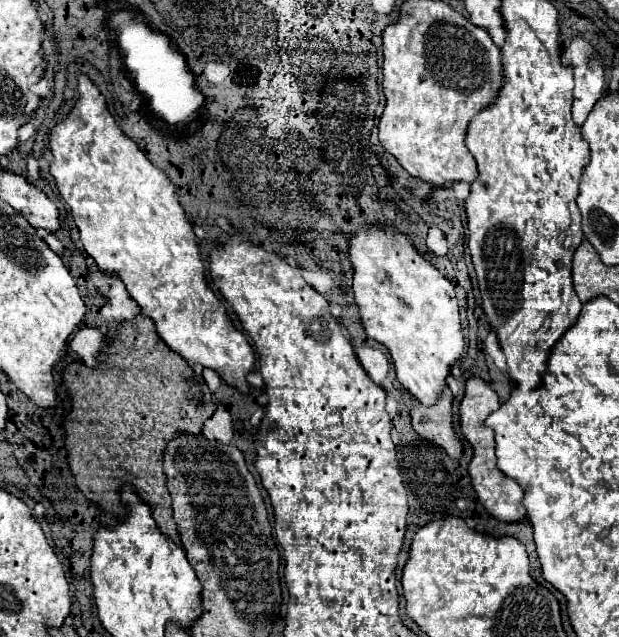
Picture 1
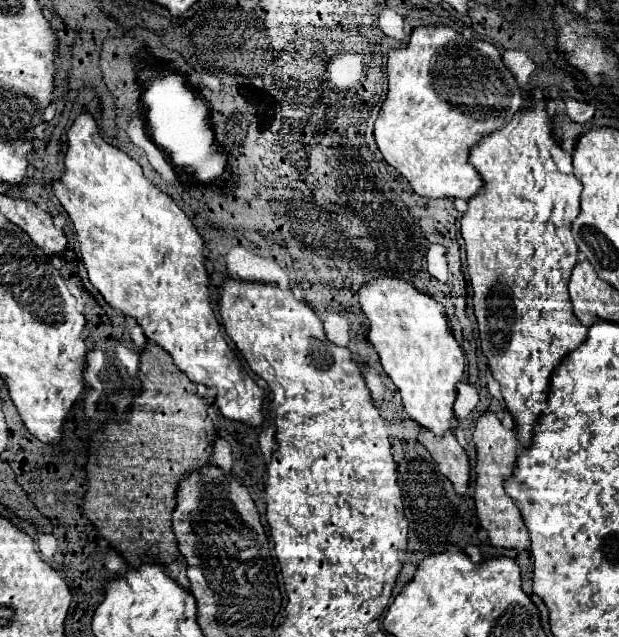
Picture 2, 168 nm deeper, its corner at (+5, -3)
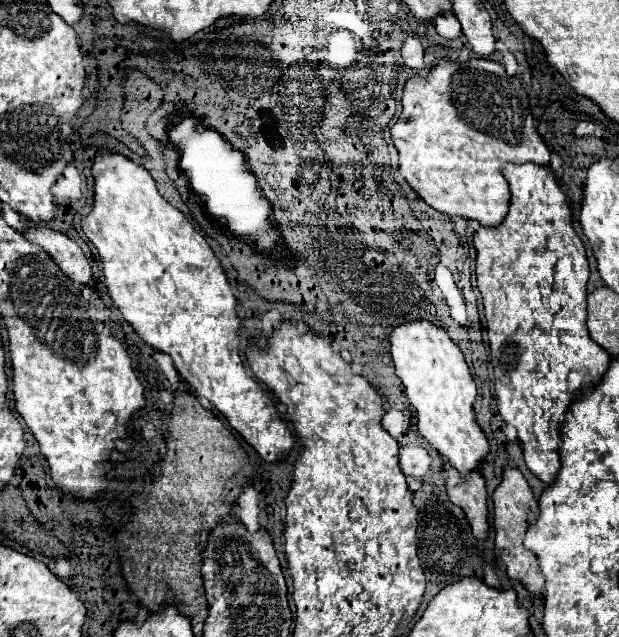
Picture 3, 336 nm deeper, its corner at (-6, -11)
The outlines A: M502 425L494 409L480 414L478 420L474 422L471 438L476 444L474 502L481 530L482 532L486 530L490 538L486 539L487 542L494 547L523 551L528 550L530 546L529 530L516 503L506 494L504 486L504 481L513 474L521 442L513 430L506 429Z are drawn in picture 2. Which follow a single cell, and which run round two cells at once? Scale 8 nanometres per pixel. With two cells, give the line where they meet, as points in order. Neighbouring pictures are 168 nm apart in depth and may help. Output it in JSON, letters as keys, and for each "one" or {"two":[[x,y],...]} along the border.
{"A":"one"}

